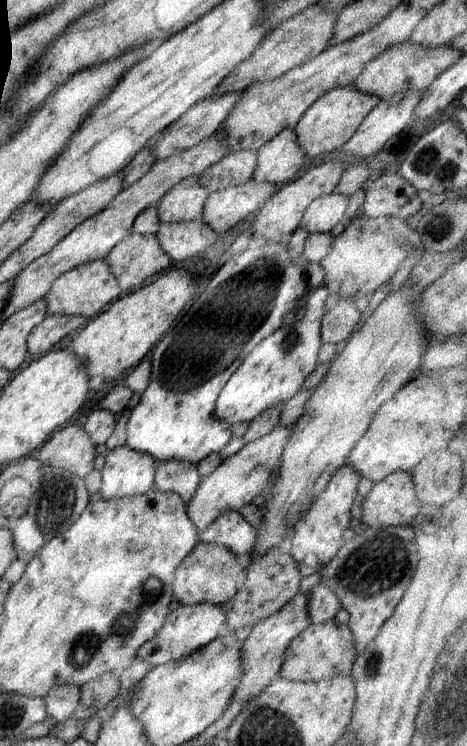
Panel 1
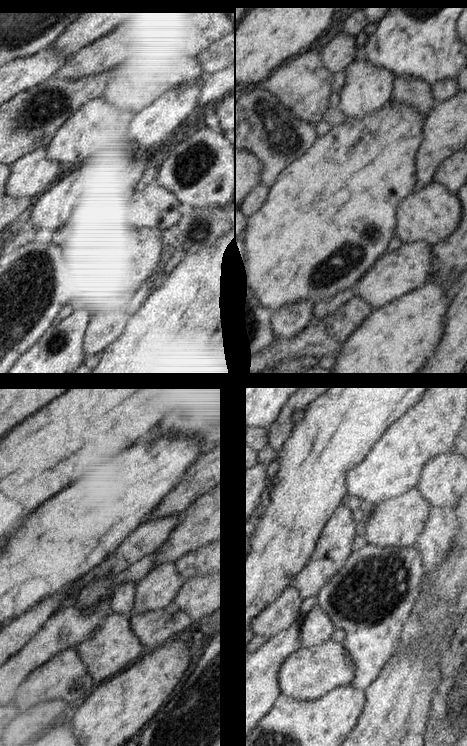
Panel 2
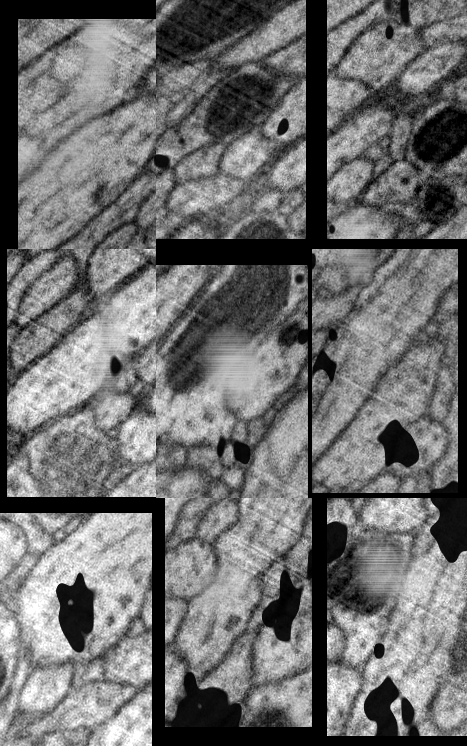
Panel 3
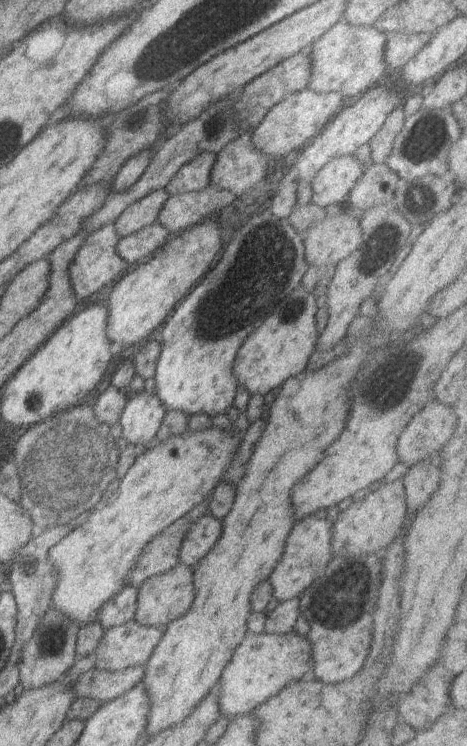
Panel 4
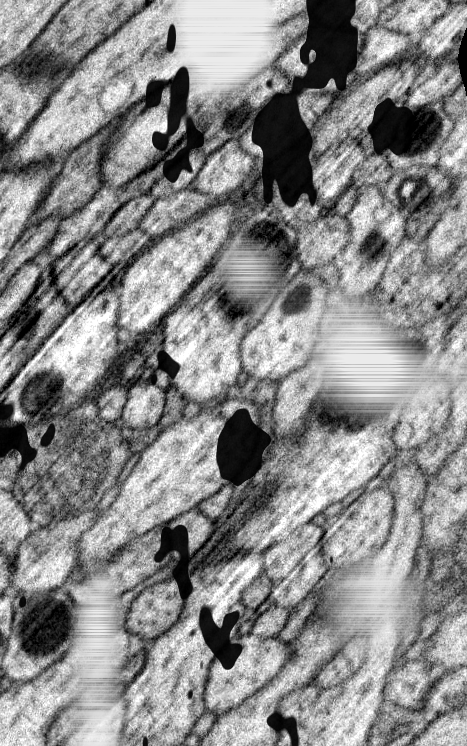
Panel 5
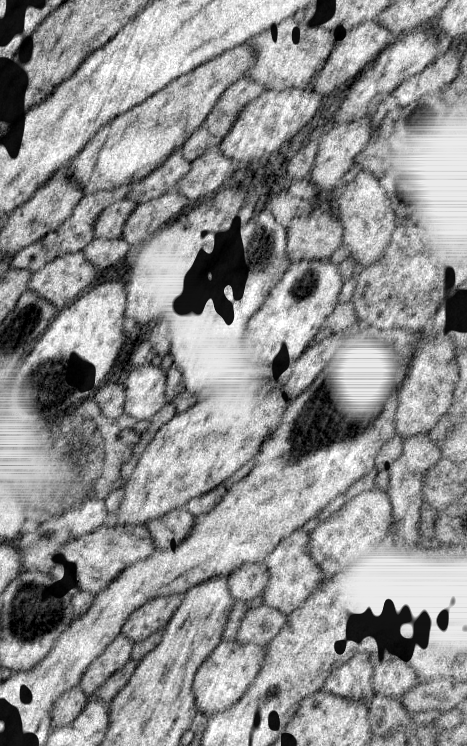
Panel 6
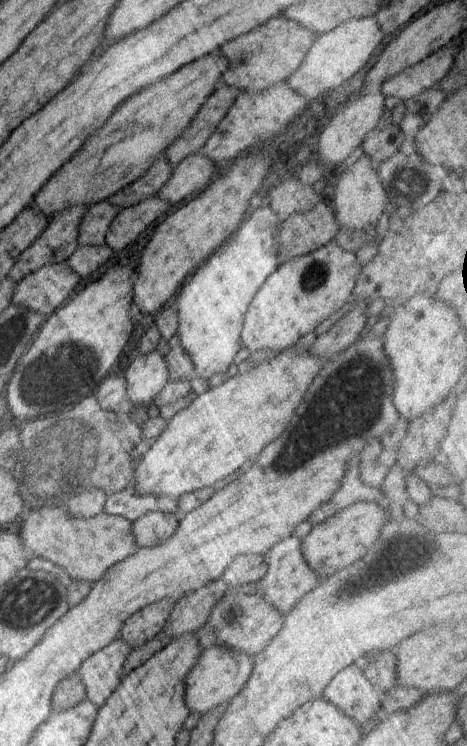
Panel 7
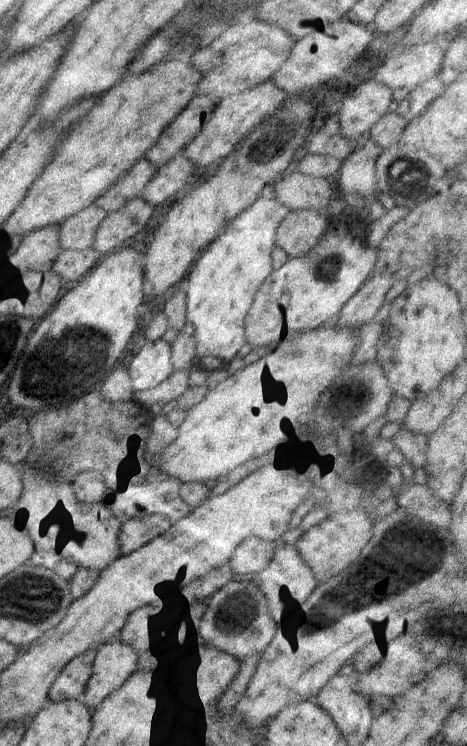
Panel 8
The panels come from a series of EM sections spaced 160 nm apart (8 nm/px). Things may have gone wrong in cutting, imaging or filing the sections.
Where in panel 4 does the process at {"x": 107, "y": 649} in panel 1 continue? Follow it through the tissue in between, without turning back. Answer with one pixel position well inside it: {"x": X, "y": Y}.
{"x": 165, "y": 484}

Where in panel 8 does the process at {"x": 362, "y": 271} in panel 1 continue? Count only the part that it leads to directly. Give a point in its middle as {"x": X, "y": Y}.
{"x": 298, "y": 234}

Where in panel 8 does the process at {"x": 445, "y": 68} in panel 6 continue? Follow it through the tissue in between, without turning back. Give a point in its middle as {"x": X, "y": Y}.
{"x": 405, "y": 68}

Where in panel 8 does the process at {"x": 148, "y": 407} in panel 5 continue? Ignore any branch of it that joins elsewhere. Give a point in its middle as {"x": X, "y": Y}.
{"x": 154, "y": 362}

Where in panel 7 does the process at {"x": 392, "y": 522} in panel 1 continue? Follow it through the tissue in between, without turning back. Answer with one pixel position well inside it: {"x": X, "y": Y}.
{"x": 333, "y": 545}

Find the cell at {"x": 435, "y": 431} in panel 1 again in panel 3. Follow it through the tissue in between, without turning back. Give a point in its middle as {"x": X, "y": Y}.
{"x": 364, "y": 449}

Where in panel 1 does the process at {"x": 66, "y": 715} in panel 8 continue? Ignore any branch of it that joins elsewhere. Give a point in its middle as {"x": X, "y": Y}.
{"x": 176, "y": 702}

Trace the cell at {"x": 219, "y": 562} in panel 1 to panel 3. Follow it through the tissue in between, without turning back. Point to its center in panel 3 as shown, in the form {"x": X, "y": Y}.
{"x": 184, "y": 572}

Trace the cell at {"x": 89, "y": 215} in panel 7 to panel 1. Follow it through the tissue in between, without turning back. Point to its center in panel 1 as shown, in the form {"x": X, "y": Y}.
{"x": 185, "y": 203}

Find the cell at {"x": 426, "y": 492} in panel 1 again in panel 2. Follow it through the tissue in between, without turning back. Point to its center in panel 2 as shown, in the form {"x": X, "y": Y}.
{"x": 445, "y": 478}

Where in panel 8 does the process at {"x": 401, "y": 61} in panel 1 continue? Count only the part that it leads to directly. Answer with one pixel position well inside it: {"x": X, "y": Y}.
{"x": 249, "y": 53}

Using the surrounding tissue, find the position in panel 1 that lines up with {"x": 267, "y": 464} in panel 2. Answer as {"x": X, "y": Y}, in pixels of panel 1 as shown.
{"x": 255, "y": 450}

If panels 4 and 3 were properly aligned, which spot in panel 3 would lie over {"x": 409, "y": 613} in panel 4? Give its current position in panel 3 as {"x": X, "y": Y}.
{"x": 424, "y": 603}

